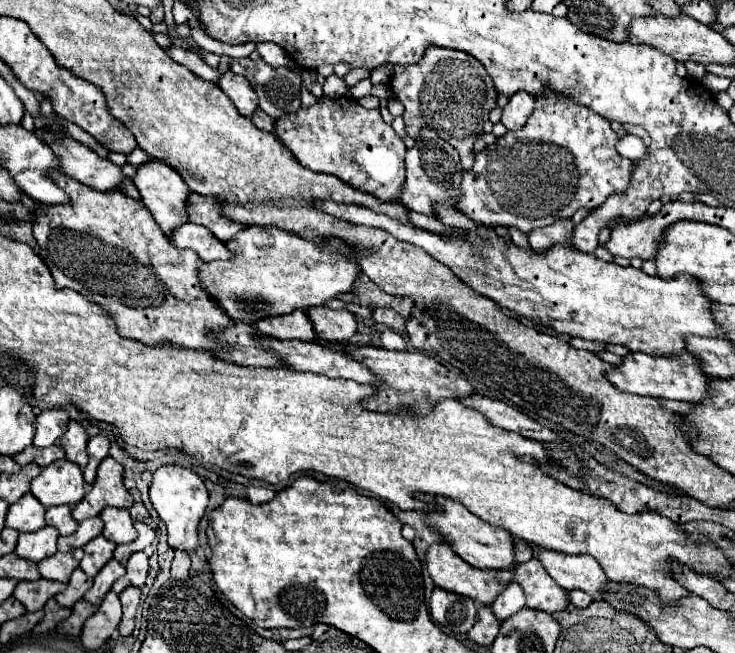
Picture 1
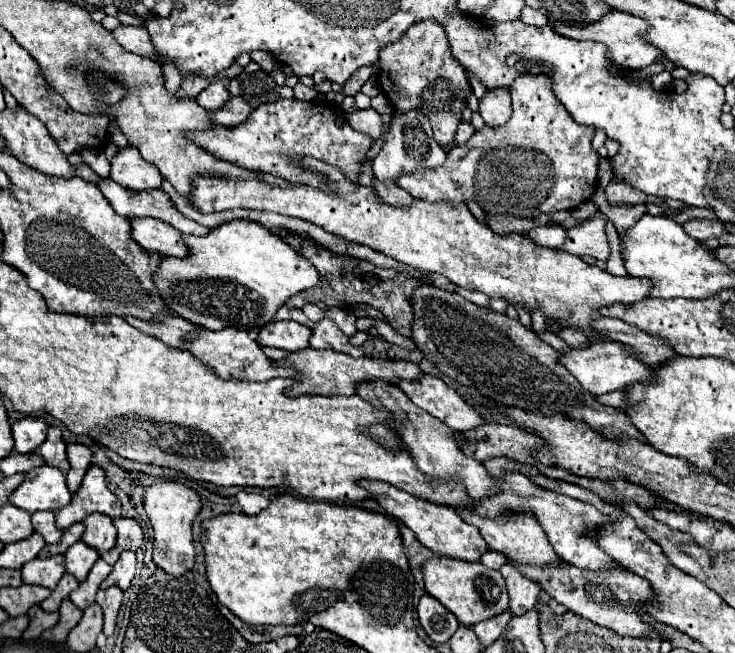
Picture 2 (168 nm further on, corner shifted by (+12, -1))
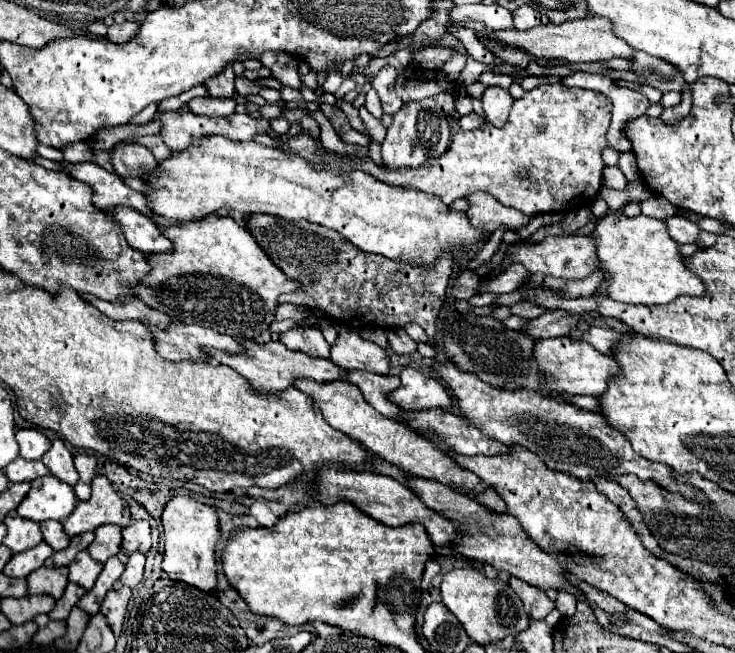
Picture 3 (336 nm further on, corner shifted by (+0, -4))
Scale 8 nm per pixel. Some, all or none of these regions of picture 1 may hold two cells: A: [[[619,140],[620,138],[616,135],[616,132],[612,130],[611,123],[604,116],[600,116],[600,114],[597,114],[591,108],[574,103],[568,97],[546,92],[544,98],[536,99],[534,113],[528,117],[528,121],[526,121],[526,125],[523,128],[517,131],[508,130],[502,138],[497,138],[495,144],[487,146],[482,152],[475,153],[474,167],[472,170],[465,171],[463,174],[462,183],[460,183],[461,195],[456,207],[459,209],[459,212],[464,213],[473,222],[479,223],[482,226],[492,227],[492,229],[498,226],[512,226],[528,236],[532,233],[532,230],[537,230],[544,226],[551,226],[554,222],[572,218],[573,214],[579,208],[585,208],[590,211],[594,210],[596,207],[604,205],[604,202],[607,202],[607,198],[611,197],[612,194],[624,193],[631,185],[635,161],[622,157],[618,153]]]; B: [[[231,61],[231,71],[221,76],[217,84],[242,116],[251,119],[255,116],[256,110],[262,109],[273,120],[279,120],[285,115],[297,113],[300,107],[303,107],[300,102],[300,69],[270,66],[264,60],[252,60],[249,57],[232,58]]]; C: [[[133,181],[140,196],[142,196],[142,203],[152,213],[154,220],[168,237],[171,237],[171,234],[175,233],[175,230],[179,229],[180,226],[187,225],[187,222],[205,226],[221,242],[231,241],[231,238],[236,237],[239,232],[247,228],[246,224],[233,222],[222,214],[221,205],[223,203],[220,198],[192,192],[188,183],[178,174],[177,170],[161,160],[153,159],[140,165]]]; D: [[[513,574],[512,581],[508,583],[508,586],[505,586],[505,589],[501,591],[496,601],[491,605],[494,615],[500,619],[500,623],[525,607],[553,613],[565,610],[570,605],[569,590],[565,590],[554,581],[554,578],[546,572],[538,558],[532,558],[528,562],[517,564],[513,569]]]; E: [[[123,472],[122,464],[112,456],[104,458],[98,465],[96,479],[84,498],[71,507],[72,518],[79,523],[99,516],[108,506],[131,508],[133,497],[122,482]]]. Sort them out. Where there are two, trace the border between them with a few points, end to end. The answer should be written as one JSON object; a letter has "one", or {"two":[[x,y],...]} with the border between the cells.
{"A":"one","B":{"two":[[230,71],[245,77],[256,94],[259,108]]},"C":{"two":[[191,191],[187,198],[186,207],[189,221]]},"D":{"two":[[513,579],[521,587],[526,606]]},"E":"one"}

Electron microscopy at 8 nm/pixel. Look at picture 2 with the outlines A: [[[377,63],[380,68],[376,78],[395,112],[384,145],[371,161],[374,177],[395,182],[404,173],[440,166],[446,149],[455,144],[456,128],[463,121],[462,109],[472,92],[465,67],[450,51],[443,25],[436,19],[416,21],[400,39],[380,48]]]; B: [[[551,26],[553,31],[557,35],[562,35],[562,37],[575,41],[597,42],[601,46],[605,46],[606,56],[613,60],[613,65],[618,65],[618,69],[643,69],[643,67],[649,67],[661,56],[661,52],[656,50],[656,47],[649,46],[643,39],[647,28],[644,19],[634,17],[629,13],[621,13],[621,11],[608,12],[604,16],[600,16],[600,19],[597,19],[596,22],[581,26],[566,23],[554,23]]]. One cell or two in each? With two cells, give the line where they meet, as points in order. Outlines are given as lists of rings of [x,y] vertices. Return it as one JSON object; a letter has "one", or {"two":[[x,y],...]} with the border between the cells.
{"A":{"two":[[395,110],[403,111],[417,106],[426,115],[433,138],[445,149]]},"B":"one"}

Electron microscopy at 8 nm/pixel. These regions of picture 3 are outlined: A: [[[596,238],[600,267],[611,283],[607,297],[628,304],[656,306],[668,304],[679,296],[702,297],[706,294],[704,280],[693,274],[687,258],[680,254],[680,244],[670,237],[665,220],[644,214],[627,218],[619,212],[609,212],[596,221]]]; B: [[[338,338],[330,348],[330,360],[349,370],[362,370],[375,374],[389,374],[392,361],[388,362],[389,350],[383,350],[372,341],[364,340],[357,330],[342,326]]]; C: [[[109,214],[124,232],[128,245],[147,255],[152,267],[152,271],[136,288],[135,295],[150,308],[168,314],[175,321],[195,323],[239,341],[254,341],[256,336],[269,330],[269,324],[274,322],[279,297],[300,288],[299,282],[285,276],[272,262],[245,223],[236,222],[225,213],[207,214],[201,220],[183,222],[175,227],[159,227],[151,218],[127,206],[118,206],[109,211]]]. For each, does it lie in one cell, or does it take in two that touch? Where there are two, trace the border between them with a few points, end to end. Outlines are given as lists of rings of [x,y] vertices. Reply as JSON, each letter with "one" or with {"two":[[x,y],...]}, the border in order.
{"A":"one","B":"one","C":{"two":[[160,227],[159,229],[172,243],[172,248],[163,253],[150,253],[147,255]]}}

